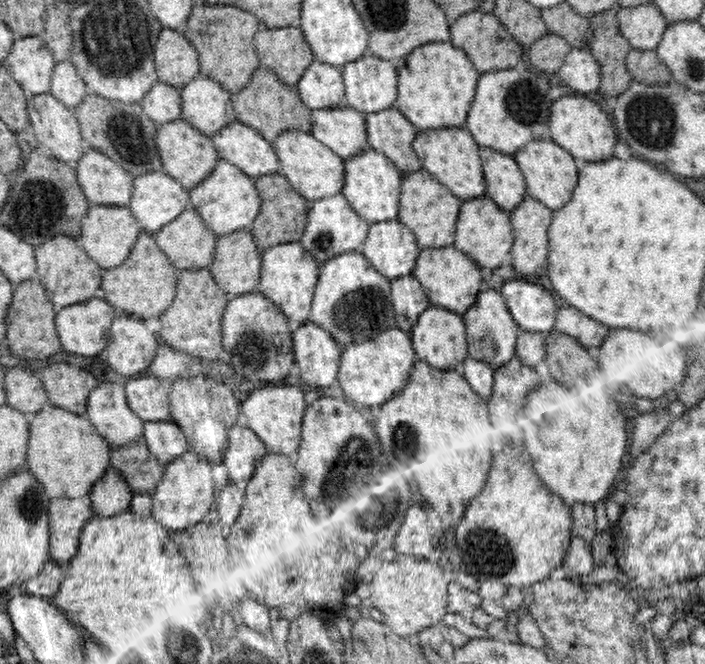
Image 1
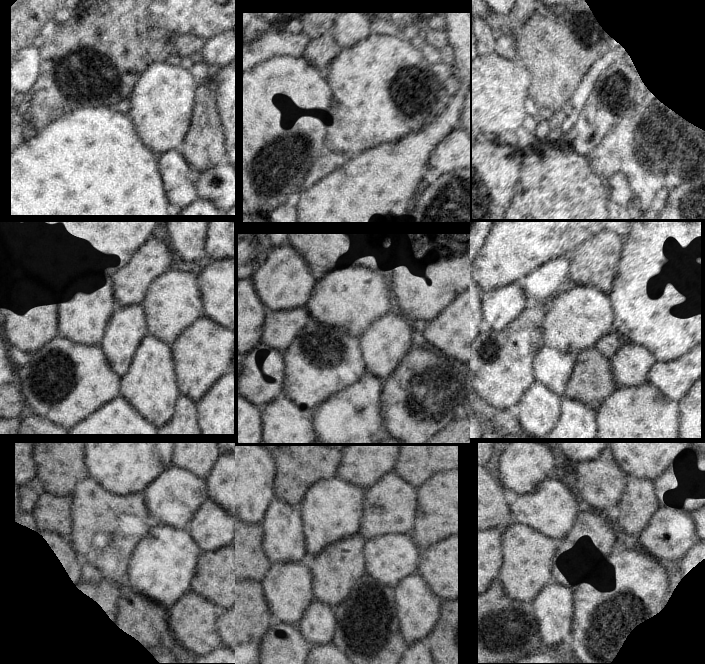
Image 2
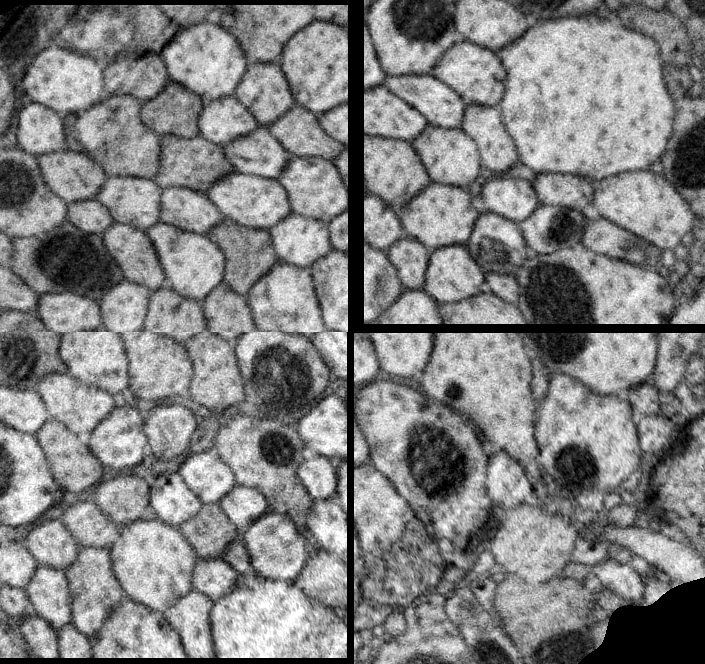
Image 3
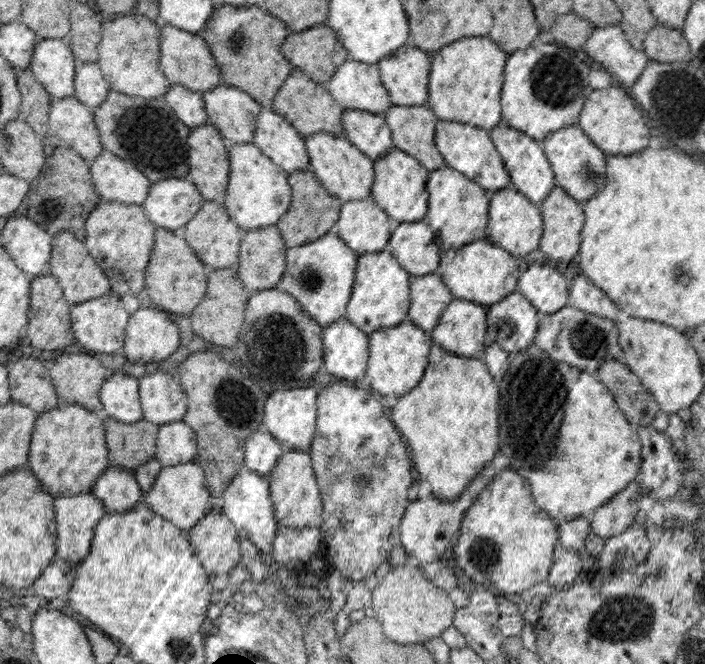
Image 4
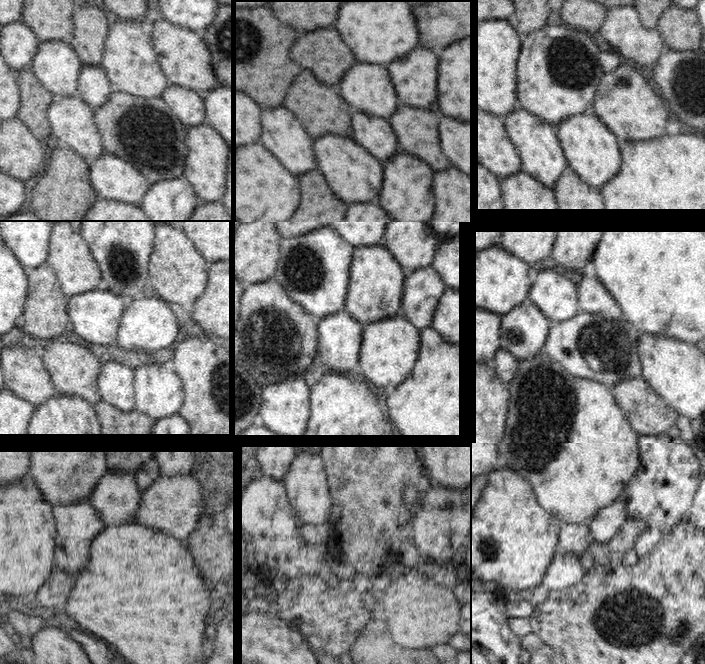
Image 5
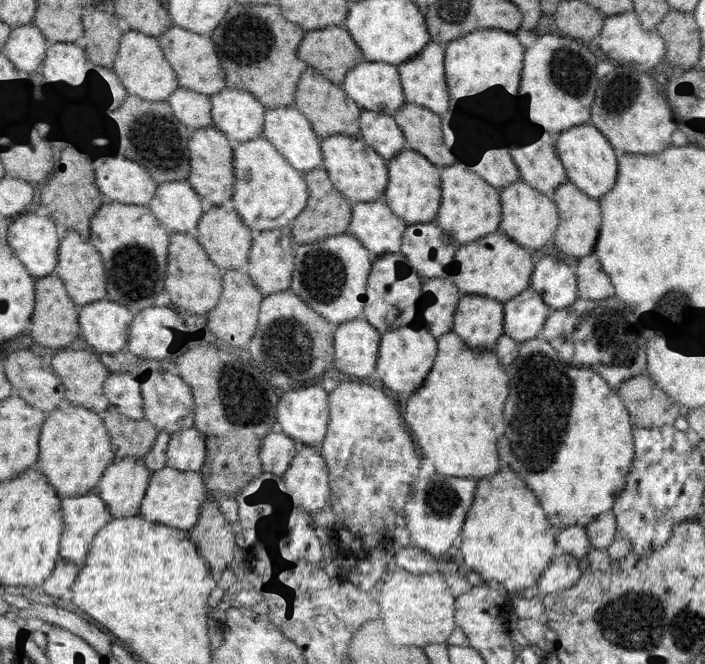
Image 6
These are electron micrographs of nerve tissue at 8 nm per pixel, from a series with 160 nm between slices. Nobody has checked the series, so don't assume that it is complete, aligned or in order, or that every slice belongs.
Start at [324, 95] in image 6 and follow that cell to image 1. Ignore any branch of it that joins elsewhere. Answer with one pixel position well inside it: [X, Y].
[271, 106]

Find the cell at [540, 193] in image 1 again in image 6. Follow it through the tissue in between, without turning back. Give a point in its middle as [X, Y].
[592, 163]

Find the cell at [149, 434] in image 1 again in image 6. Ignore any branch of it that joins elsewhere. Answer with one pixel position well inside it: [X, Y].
[188, 451]

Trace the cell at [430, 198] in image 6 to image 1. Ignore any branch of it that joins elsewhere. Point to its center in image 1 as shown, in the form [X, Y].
[374, 185]

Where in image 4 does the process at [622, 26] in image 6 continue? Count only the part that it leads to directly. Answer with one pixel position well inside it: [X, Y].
[609, 45]

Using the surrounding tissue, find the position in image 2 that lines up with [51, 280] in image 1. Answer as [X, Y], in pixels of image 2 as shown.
[544, 569]

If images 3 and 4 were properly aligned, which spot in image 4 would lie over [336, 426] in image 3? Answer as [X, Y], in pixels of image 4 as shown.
[295, 415]

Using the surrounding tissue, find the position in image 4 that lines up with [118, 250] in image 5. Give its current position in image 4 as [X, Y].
[124, 259]

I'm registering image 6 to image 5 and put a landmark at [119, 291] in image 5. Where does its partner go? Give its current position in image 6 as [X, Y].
[125, 300]

